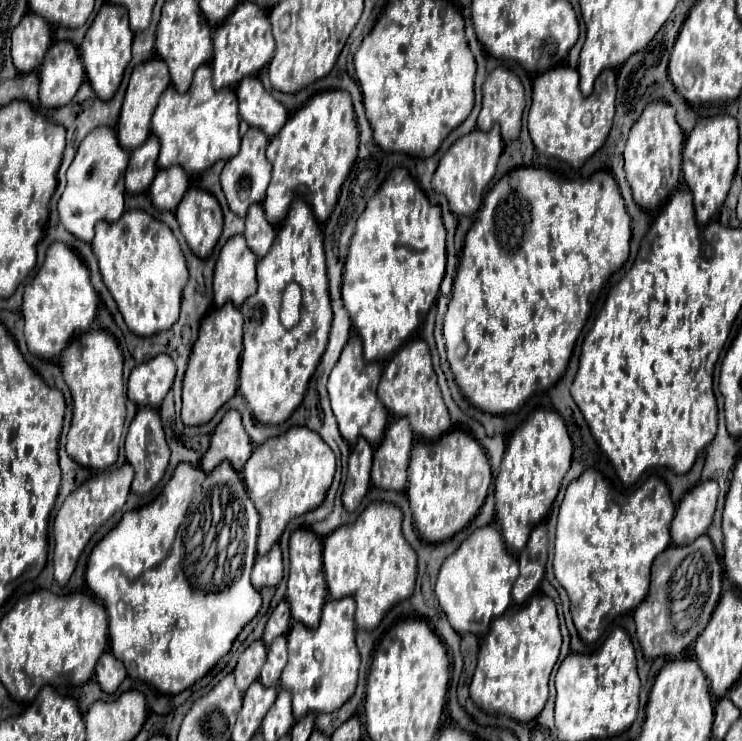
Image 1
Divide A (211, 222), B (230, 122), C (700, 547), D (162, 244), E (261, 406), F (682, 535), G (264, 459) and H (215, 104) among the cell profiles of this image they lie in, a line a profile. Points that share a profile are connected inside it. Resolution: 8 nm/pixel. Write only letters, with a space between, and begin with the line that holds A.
A
B H
C
D
E
F
G

